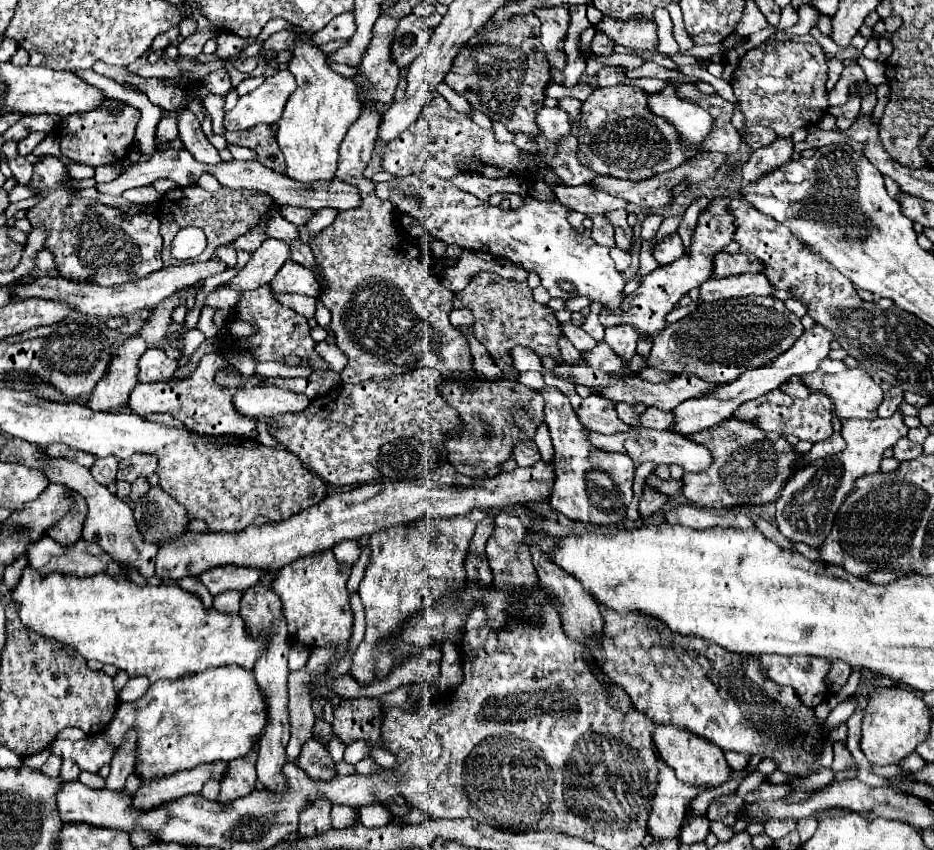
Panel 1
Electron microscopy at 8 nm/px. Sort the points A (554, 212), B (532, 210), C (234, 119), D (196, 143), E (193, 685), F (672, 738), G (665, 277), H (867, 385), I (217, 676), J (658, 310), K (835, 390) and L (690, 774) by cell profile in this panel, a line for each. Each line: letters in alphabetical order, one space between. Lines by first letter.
A B
C
D
E I
F L
G J
H K

